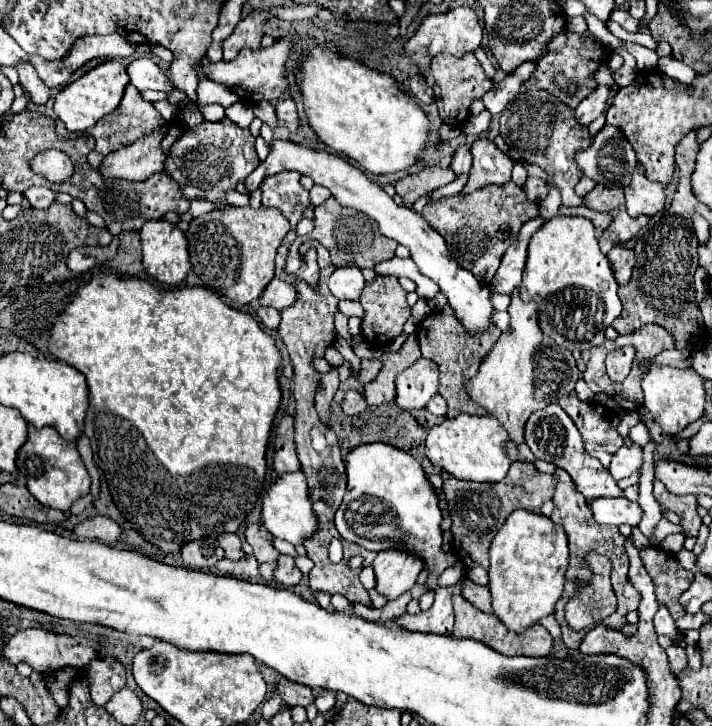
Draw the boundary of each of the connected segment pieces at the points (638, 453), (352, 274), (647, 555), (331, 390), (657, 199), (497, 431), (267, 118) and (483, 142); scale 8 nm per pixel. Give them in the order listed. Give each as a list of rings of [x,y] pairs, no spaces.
[[[638,445],[632,447],[622,447],[614,457],[612,457],[612,465],[610,465],[610,473],[614,477],[614,481],[620,481],[636,471],[640,471],[642,465],[642,449]]]
[[[338,267],[328,281],[328,287],[336,299],[350,299],[350,301],[360,299],[364,285],[366,281],[358,267]]]
[[[646,547],[640,551],[642,565],[646,567],[648,575],[654,581],[656,599],[660,605],[666,605],[670,609],[672,619],[680,619],[686,611],[680,607],[678,599],[680,595],[690,587],[692,579],[686,569],[680,567],[676,557],[662,547]]]
[[[330,369],[328,373],[322,373],[320,375],[320,381],[318,381],[318,389],[316,389],[316,409],[318,409],[318,415],[320,419],[324,421],[324,425],[328,425],[328,415],[330,415],[330,403],[332,403],[332,397],[338,389],[338,369]]]
[[[636,165],[636,175],[632,175],[630,185],[624,187],[626,195],[626,209],[628,215],[656,215],[660,209],[664,209],[664,185],[654,183],[646,179],[644,167]]]
[[[462,413],[454,419],[432,427],[426,437],[426,457],[440,469],[448,471],[456,479],[468,481],[500,481],[508,473],[510,463],[514,461],[534,461],[536,457],[526,445],[518,445],[510,439],[508,431],[494,417],[480,417]]]
[[[260,101],[258,105],[254,105],[254,115],[256,115],[260,121],[268,123],[272,129],[278,127],[278,123],[276,123],[276,113],[274,113],[274,105],[272,105],[272,103]]]
[[[480,137],[472,145],[472,169],[468,183],[462,193],[472,193],[484,185],[502,185],[510,181],[510,171],[514,161],[504,155],[490,139]]]

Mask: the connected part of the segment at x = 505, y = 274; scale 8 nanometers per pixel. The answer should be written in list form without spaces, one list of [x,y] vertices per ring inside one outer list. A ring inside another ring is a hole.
[[[540,215],[522,225],[522,229],[518,233],[518,239],[506,249],[506,253],[502,257],[502,263],[500,263],[494,279],[492,279],[492,287],[490,287],[492,291],[510,295],[512,289],[516,289],[520,285],[522,271],[524,271],[524,265],[526,265],[528,241],[542,225],[544,225],[544,219]]]

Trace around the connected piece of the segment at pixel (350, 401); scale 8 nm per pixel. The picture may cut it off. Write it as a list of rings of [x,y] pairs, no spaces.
[[[348,391],[344,401],[342,401],[342,411],[346,415],[358,415],[366,409],[366,403],[364,403],[364,397],[358,393],[358,391]]]

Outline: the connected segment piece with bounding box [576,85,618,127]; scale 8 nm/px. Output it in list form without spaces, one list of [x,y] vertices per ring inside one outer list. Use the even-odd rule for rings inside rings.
[[[614,85],[612,89],[610,89],[610,87],[598,87],[598,89],[594,89],[594,91],[576,107],[576,121],[578,121],[578,125],[588,127],[598,115],[602,115],[604,105],[606,105],[606,99],[608,99],[612,93],[616,93],[616,91],[618,91],[616,85]]]

